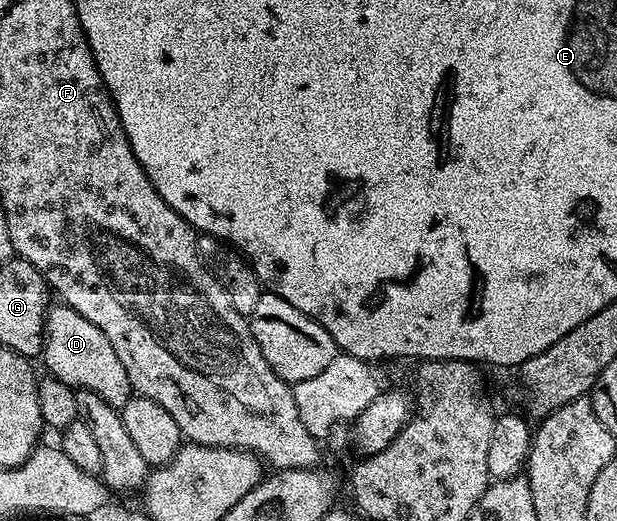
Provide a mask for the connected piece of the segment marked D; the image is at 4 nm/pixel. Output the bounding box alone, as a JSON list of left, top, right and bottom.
[42,304,134,408]

